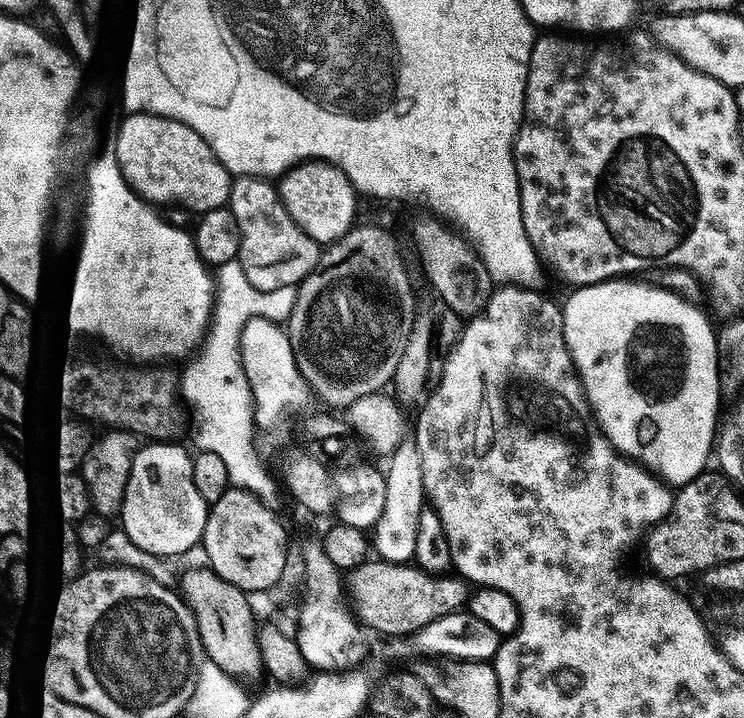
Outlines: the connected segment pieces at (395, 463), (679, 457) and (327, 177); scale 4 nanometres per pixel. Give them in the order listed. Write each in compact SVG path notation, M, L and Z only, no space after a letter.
M405 439L395 448L396 453L384 476L385 506L374 527L374 552L379 559L387 560L390 564L407 564L416 555L418 524L426 507L426 493L422 480L422 458L416 449L415 439Z
M640 278L603 280L601 284L577 287L574 292L562 304L564 337L604 437L620 455L651 470L665 484L679 486L690 482L709 467L718 435L722 393L714 324L712 328L702 307L683 300L659 283L643 284Z
M327 160L297 164L279 177L278 189L286 210L297 226L321 246L336 243L357 223L357 188L337 164L330 164Z

